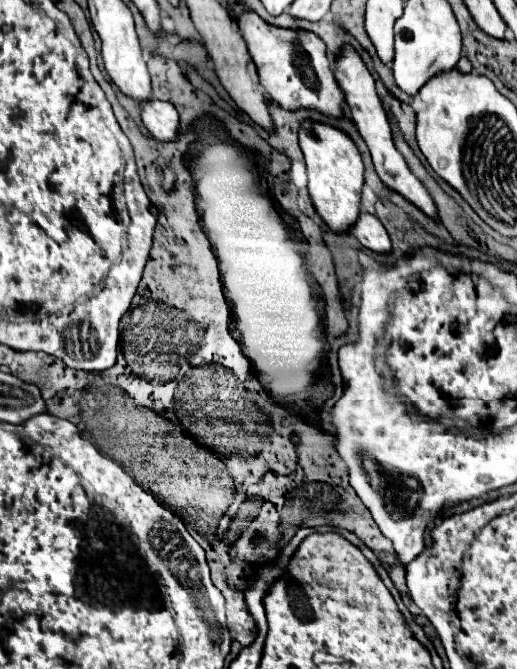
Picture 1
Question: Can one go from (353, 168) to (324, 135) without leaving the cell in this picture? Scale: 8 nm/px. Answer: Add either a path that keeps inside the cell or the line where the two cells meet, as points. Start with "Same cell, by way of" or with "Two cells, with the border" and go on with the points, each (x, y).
Same cell, by way of (351, 152)

